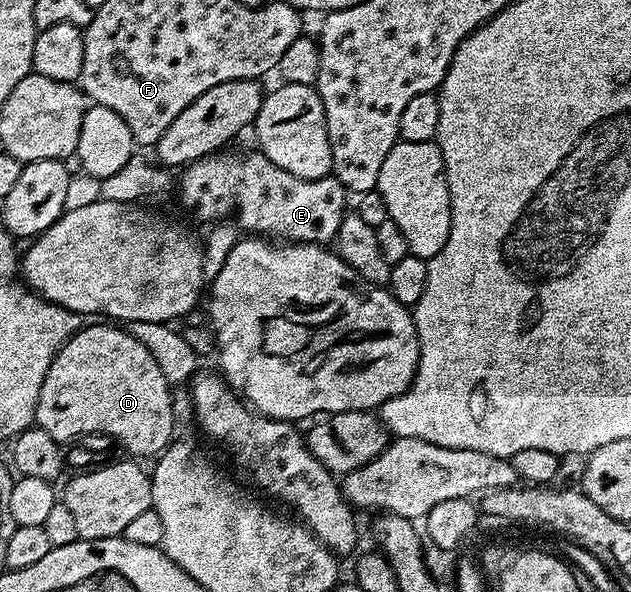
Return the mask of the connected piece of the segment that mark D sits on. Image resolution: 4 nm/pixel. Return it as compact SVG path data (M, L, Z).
M107 322L88 324L91 324L88 328L87 325L80 327L74 336L68 338L53 358L45 374L45 382L39 391L39 401L35 407L35 424L44 428L54 440L60 442L74 442L81 436L104 432L122 451L123 448L127 451L124 453L132 457L158 457L159 453L171 443L173 439L171 431L177 423L171 405L172 385L167 384L149 350L122 327L112 326Z

